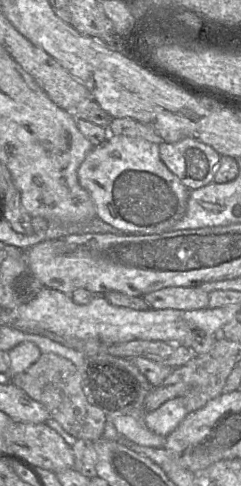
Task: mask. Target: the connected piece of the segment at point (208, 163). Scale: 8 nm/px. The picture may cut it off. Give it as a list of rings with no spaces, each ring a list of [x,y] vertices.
[[[194,138],[174,143],[162,142],[159,154],[167,168],[189,190],[214,182],[214,174],[221,159],[215,149]]]

